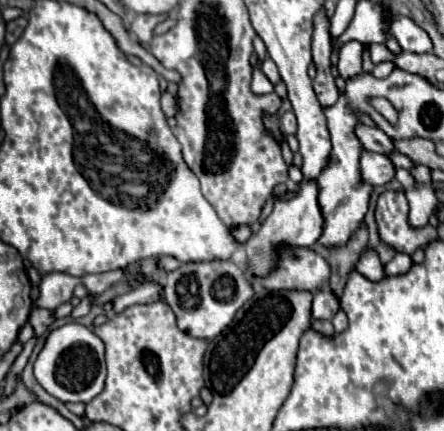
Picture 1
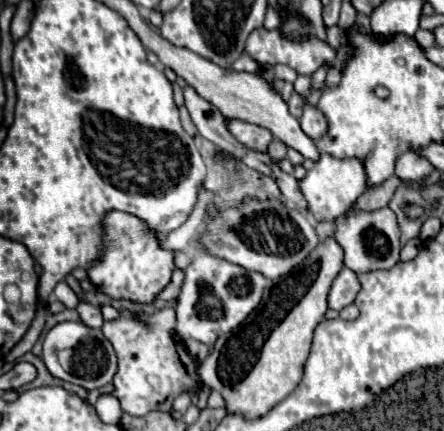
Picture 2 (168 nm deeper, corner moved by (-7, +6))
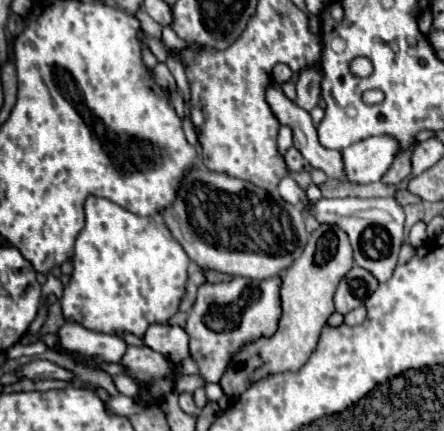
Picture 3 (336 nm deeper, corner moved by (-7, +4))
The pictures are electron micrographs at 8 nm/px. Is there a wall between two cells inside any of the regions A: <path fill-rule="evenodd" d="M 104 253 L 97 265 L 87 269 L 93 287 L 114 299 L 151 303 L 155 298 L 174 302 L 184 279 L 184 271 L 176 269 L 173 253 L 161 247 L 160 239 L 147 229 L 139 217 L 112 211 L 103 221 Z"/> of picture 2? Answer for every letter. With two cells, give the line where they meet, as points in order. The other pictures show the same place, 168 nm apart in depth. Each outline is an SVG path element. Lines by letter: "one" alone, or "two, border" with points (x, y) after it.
A: two, border (175, 268), (171, 272), (169, 280), (156, 293), (157, 297)

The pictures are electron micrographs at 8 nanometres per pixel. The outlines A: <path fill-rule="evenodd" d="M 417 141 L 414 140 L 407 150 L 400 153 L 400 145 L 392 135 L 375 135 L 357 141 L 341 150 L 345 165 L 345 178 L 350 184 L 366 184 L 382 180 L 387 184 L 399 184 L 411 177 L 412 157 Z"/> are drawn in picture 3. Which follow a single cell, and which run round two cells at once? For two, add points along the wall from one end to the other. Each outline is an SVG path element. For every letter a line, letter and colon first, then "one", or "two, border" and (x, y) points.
A: two, border (399, 152), (390, 166), (381, 179)

